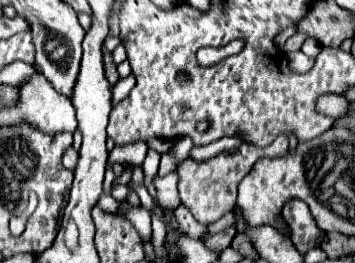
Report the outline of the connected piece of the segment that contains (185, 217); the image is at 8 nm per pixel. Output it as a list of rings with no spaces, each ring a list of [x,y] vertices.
[[[179,205],[174,210],[174,215],[180,228],[182,228],[189,237],[203,241],[206,240],[207,227],[198,223],[184,205]]]

